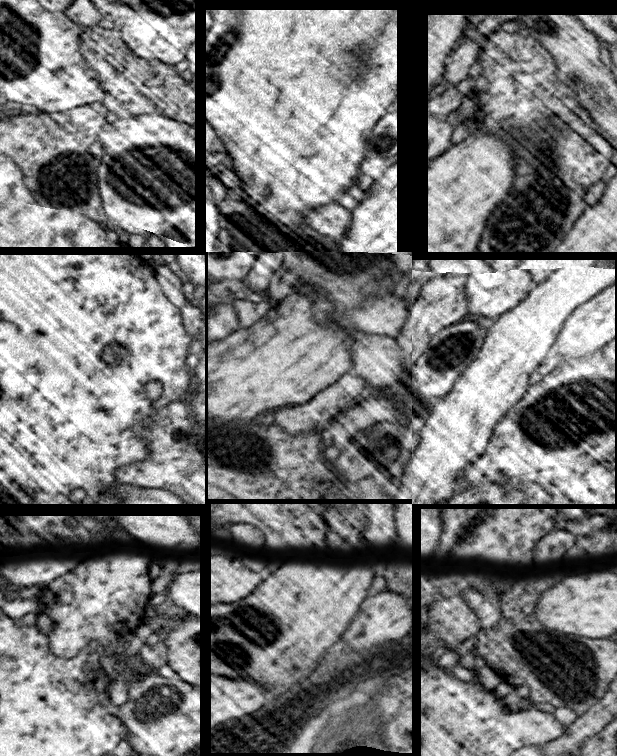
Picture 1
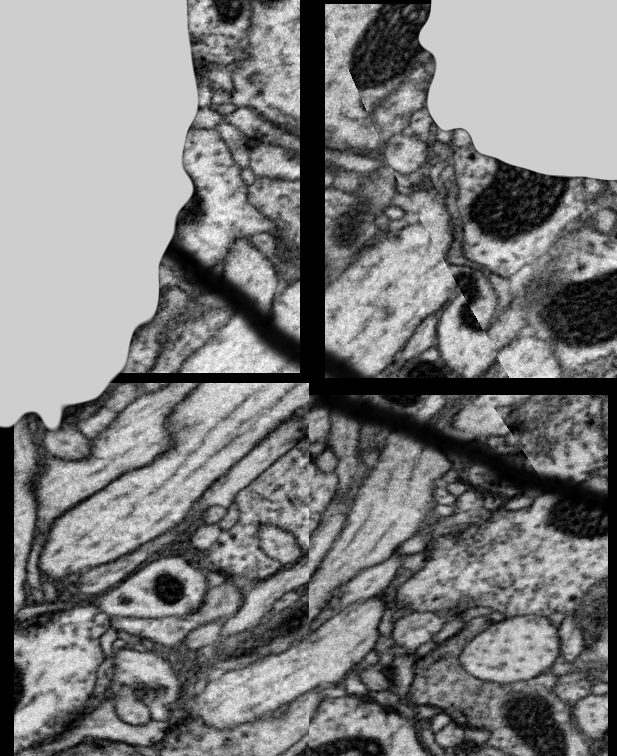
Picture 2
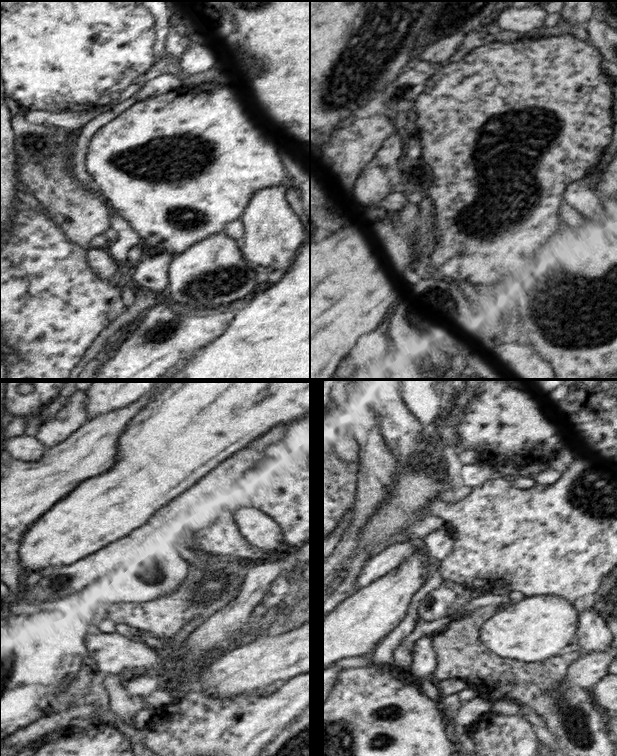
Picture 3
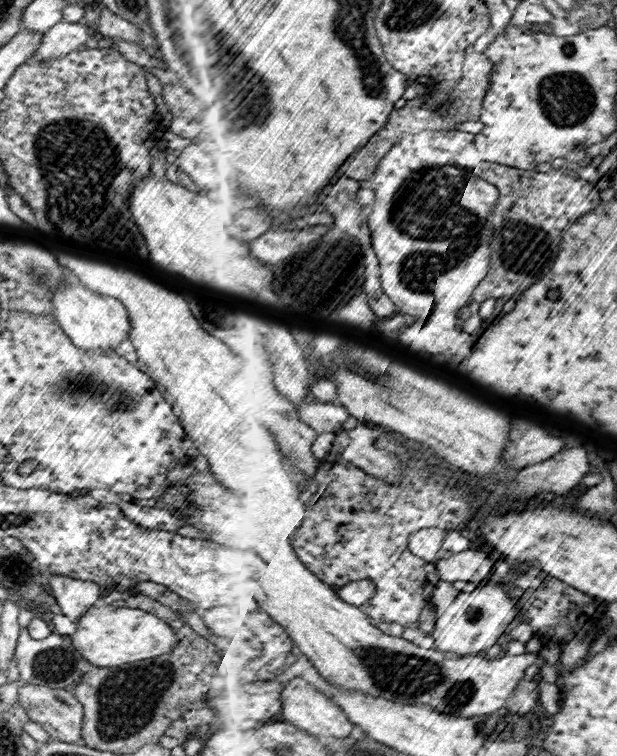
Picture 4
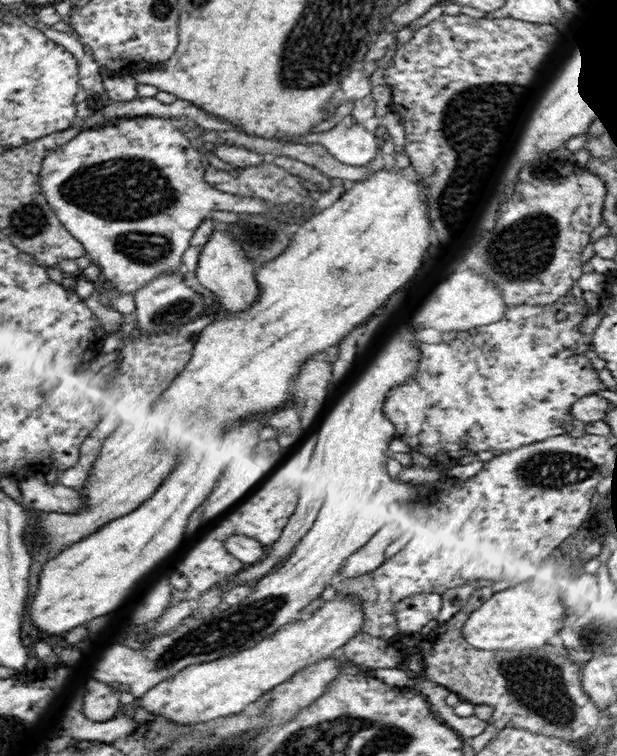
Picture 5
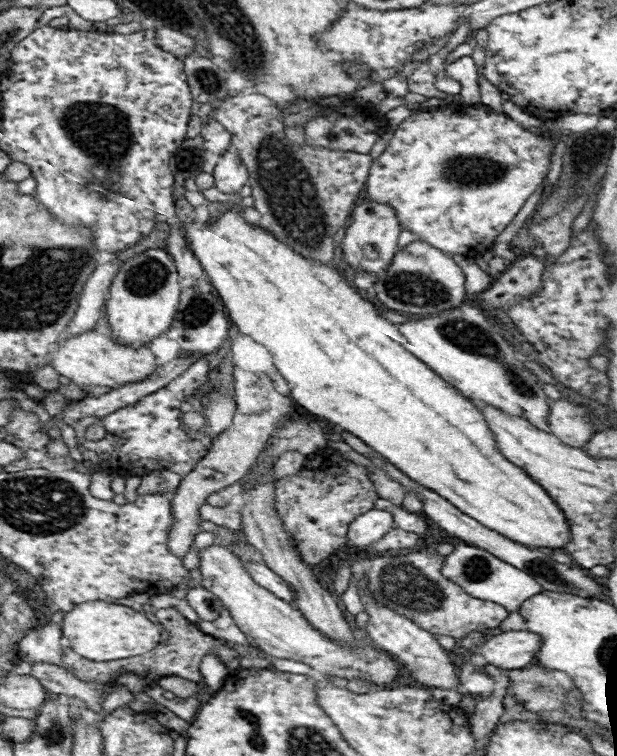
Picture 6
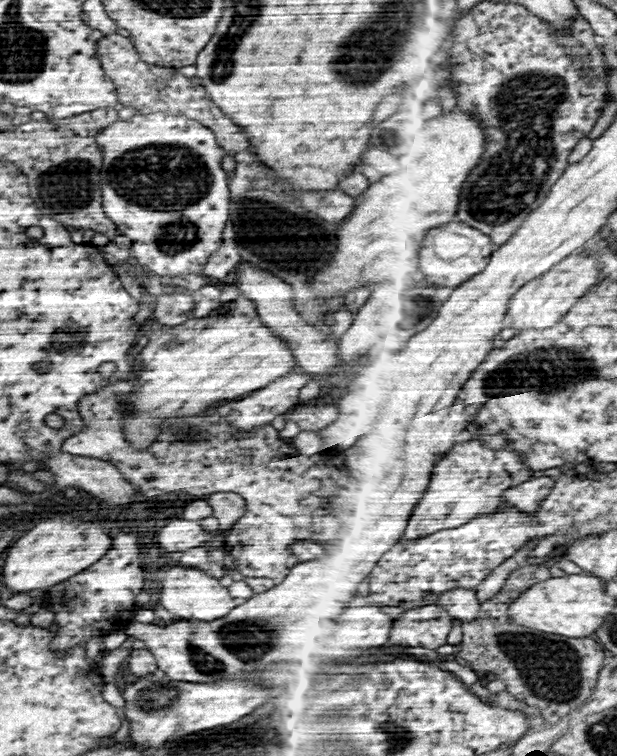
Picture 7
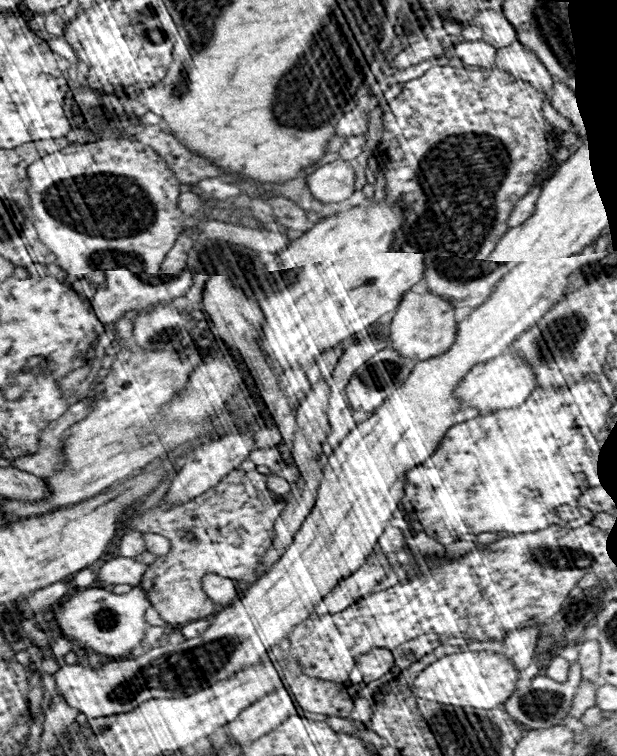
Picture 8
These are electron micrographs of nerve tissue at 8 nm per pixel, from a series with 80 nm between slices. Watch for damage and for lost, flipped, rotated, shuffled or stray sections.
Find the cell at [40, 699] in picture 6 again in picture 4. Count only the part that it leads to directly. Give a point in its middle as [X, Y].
[60, 715]

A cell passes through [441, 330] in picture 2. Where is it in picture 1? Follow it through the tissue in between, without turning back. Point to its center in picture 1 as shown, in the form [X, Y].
[494, 283]

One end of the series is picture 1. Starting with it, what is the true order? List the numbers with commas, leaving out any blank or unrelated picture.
1, 7, 4, 8, 5, 2, 3, 6

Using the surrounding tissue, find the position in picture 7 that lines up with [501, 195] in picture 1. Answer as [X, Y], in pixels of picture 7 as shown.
[484, 160]

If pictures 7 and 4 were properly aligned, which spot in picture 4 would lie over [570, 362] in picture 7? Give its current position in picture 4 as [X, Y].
[59, 380]

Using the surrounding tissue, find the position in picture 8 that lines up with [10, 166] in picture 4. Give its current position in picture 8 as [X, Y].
[533, 177]

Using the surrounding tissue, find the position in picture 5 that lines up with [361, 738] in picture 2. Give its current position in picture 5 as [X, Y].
[370, 715]

